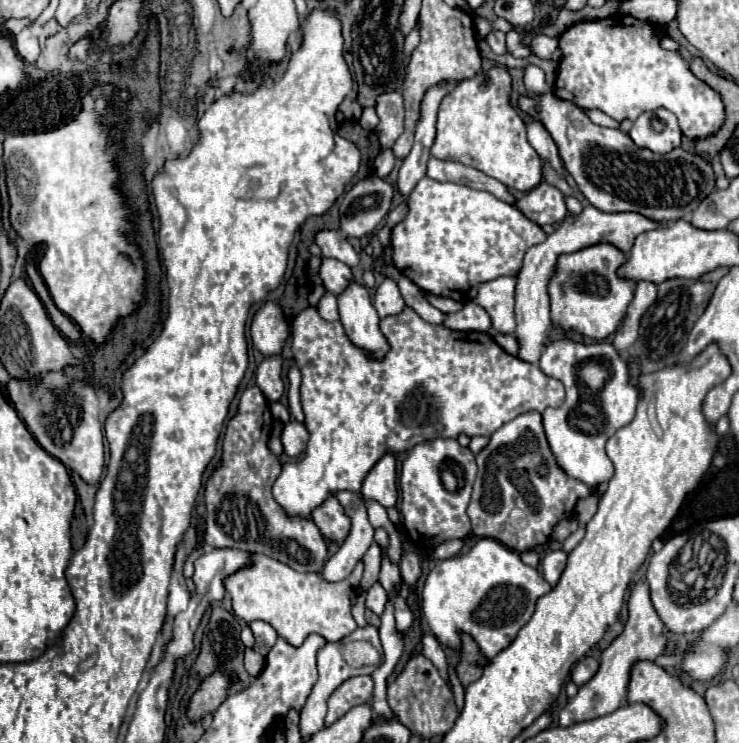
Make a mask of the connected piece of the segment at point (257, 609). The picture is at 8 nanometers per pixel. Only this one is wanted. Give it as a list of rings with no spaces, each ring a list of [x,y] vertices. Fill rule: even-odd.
[[[251,555],[251,567],[235,571],[223,585],[233,601],[233,611],[245,623],[255,619],[267,621],[291,645],[301,645],[309,633],[319,633],[327,641],[339,641],[357,629],[351,615],[351,593],[363,577],[363,561],[341,583],[327,583],[317,573],[299,573],[285,563],[265,555]]]

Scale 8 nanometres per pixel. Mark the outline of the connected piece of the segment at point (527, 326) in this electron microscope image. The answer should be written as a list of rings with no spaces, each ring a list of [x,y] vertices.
[[[585,205],[585,209],[579,215],[569,215],[559,229],[555,229],[543,243],[531,247],[525,253],[521,273],[517,275],[517,287],[515,287],[515,317],[517,317],[517,329],[515,335],[519,339],[519,359],[527,363],[537,363],[541,357],[541,351],[545,347],[545,335],[551,329],[551,317],[549,317],[549,295],[547,295],[547,283],[551,275],[555,275],[555,263],[559,255],[573,253],[577,249],[595,245],[595,243],[611,243],[621,251],[631,251],[631,243],[639,233],[651,231],[663,227],[663,223],[657,223],[653,219],[647,219],[639,213],[605,213],[599,211],[593,205]]]

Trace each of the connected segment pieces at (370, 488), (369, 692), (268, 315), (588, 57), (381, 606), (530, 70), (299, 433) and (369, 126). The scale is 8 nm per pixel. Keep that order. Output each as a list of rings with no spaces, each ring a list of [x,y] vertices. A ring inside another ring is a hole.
[[[387,453],[365,477],[361,493],[379,501],[386,509],[394,507],[398,499],[397,479],[396,457],[393,457],[393,453]]]
[[[357,675],[341,683],[333,695],[329,697],[329,711],[325,717],[325,725],[341,719],[351,707],[363,705],[373,699],[373,679],[369,675]]]
[[[267,301],[251,321],[251,337],[253,345],[263,353],[263,355],[275,355],[281,353],[281,347],[285,339],[289,337],[287,333],[287,321],[281,311],[281,307],[273,301]]]
[[[629,15],[581,21],[561,33],[559,49],[563,53],[555,81],[559,99],[567,99],[581,109],[601,109],[617,121],[635,121],[643,111],[665,107],[677,115],[683,135],[691,141],[707,139],[723,125],[721,95],[691,73],[679,51],[661,47],[657,27],[649,21]],[[625,19],[633,19],[633,23],[627,25]]]
[[[375,583],[375,585],[367,591],[365,607],[371,609],[377,617],[381,617],[383,611],[385,611],[385,603],[387,603],[387,593],[385,593],[385,589],[383,589],[379,583]]]
[[[525,65],[523,71],[525,71],[523,81],[525,81],[525,87],[527,87],[529,93],[545,93],[545,91],[549,91],[549,87],[545,83],[545,73],[537,65]]]
[[[289,421],[283,429],[283,435],[281,435],[281,443],[283,443],[283,449],[289,457],[299,457],[305,447],[307,447],[307,439],[309,439],[309,431],[303,423],[299,421]]]
[[[363,107],[363,113],[361,113],[361,127],[367,129],[367,131],[373,131],[379,123],[379,117],[375,113],[375,107]]]

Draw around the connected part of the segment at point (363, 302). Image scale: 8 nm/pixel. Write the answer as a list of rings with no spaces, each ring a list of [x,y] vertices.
[[[351,281],[337,295],[337,303],[347,337],[357,347],[369,349],[375,353],[377,359],[381,359],[389,349],[389,345],[379,331],[379,315],[371,305],[367,289],[357,281]]]

